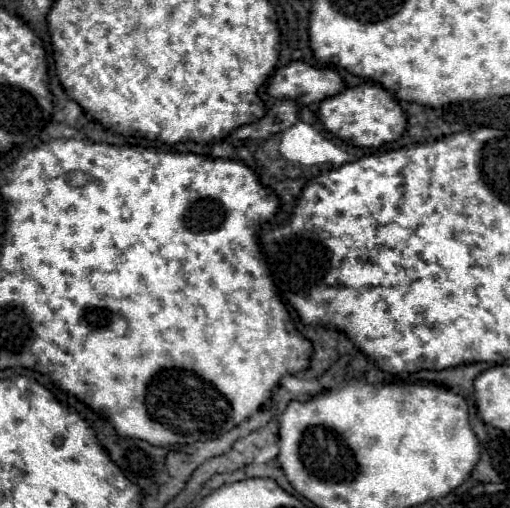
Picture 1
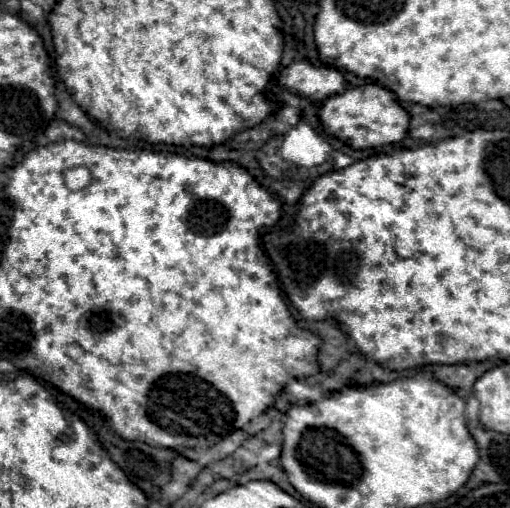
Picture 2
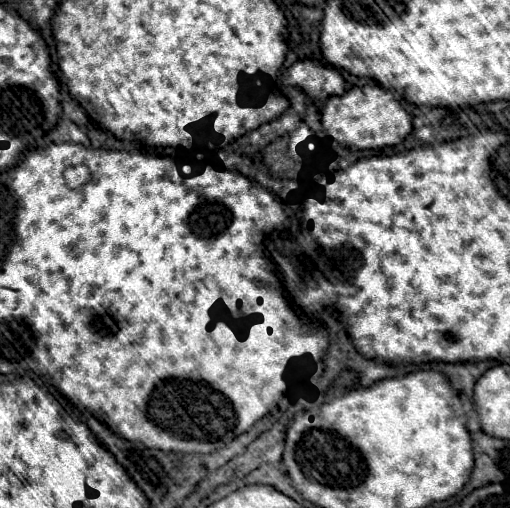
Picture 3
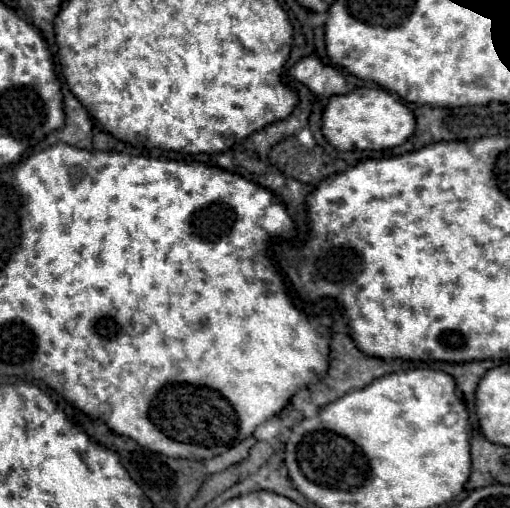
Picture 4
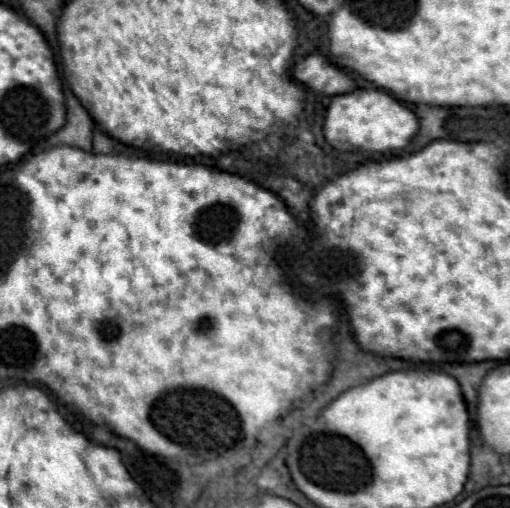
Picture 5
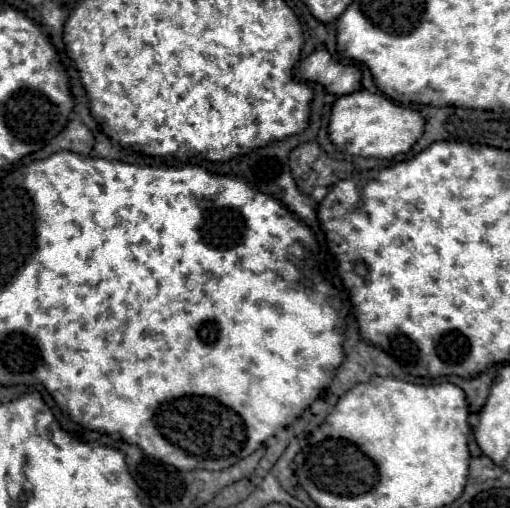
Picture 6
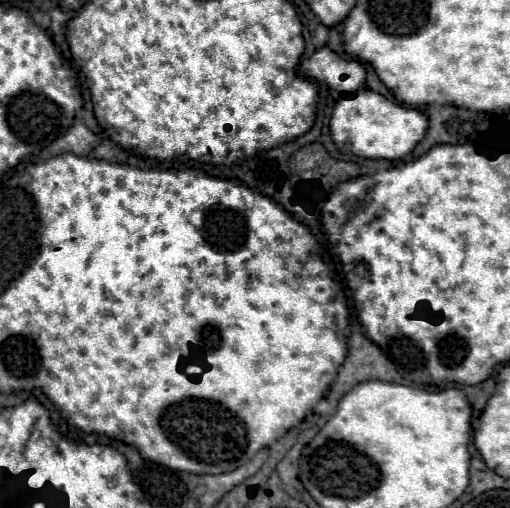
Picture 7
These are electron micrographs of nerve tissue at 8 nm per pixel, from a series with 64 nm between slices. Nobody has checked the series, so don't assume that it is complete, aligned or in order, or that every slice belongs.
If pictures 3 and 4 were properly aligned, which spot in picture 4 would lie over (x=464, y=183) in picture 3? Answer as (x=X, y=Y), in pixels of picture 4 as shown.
(x=464, y=183)

